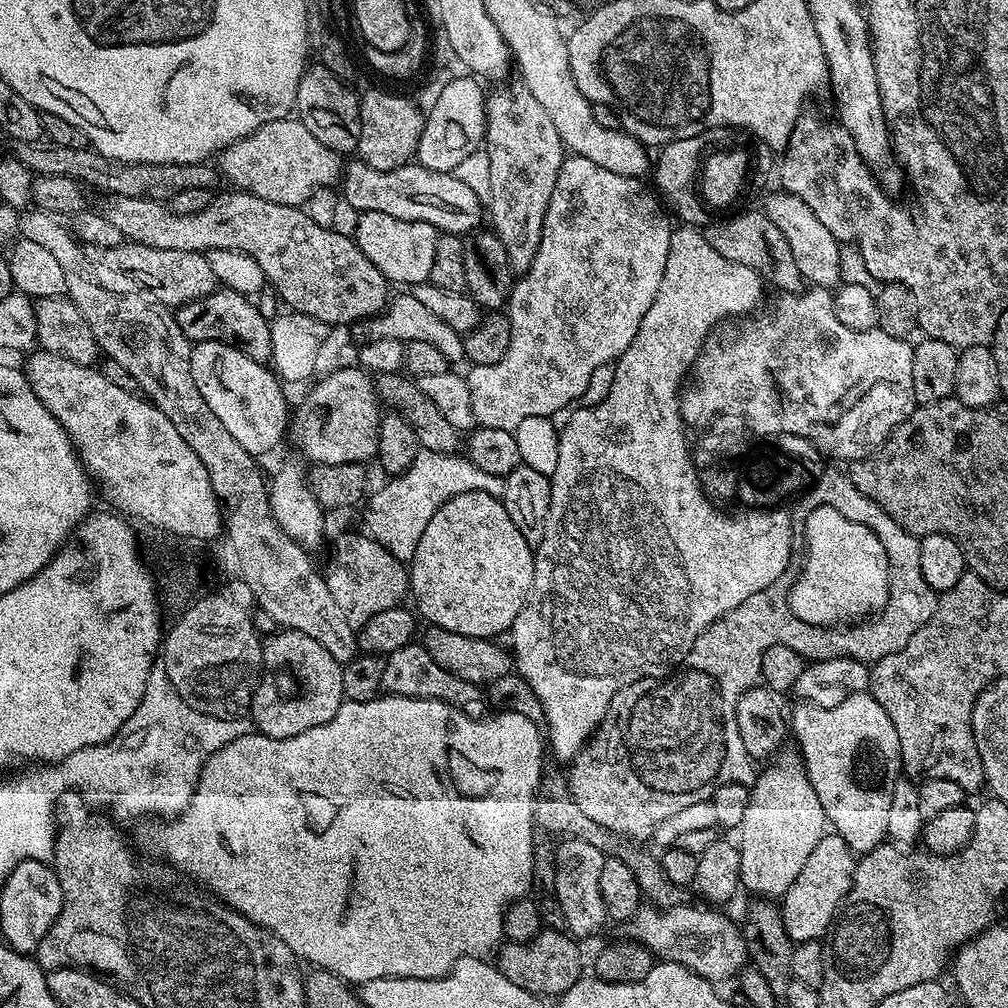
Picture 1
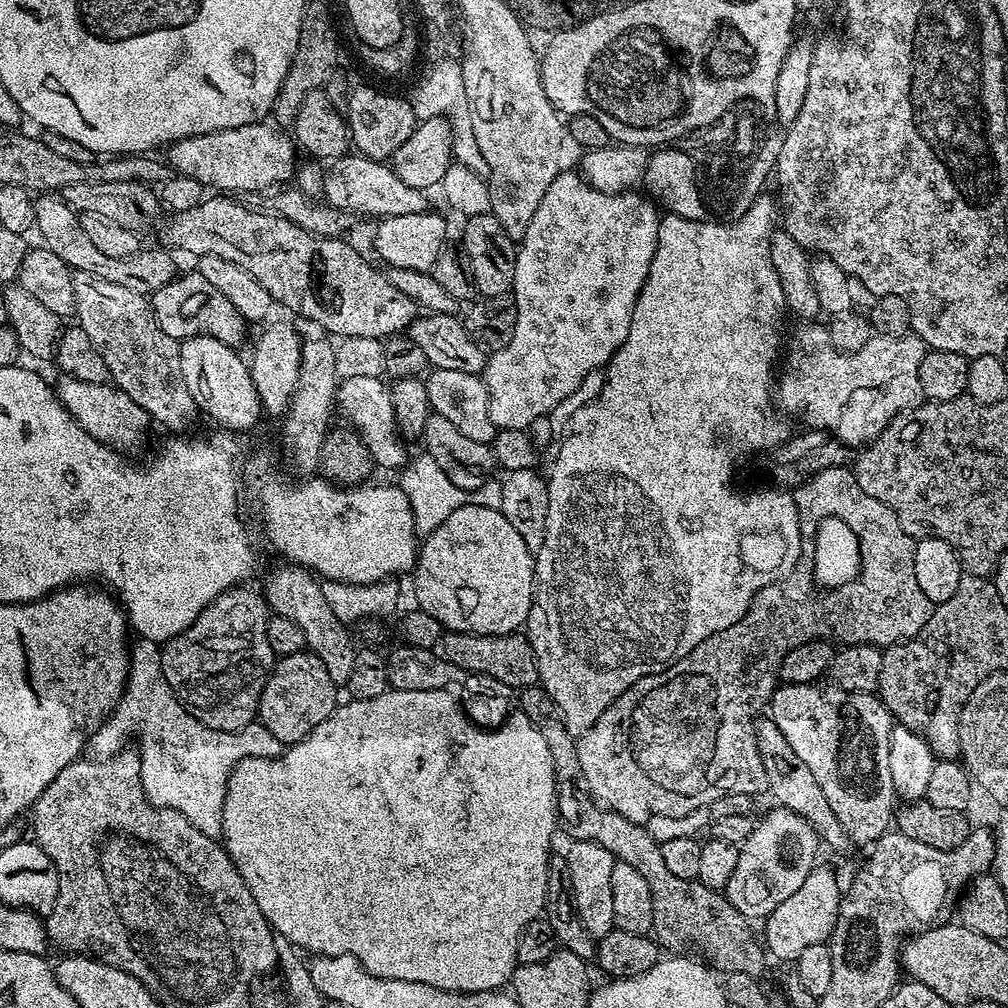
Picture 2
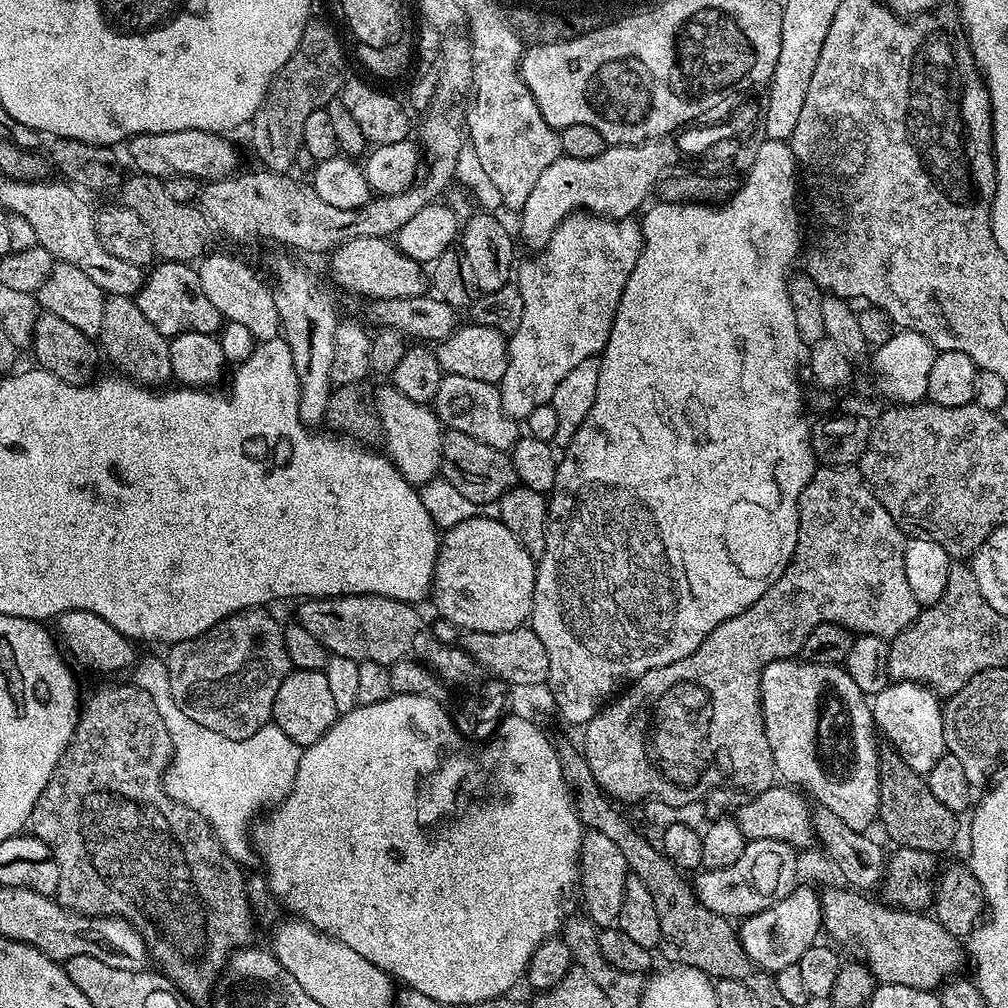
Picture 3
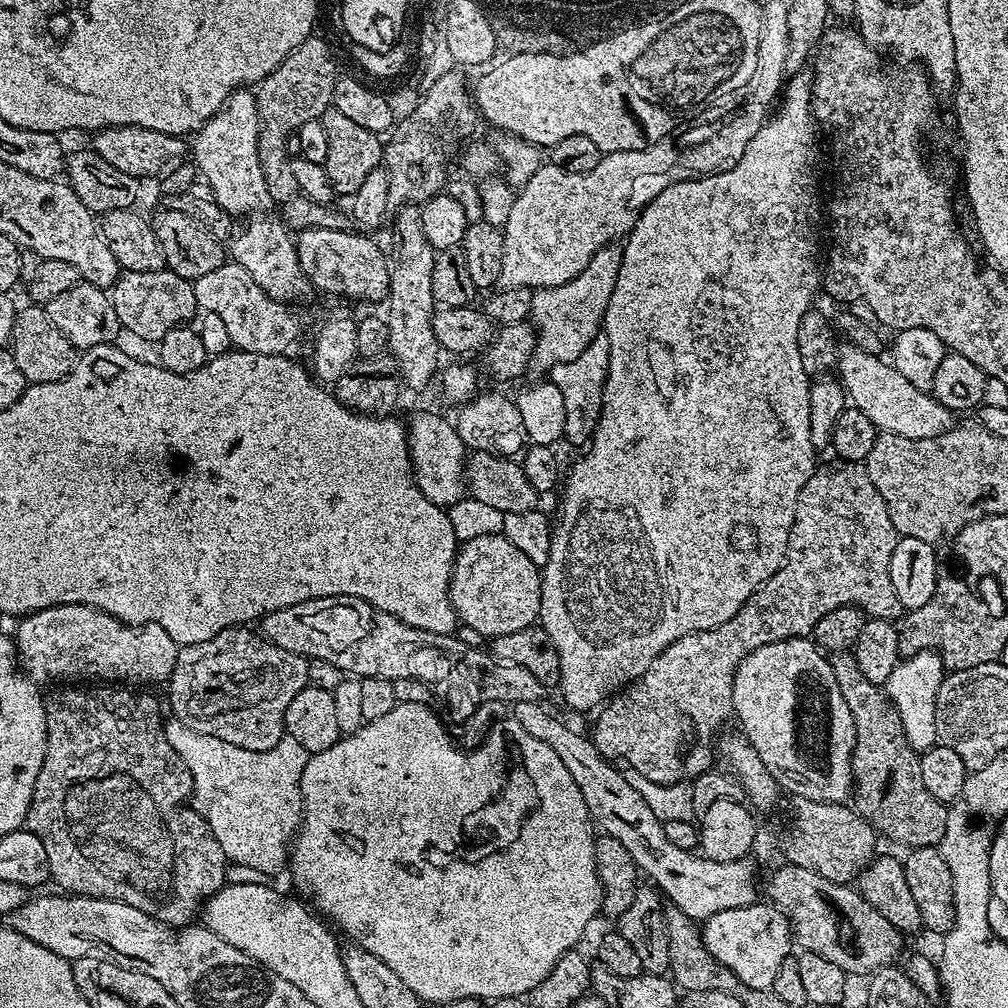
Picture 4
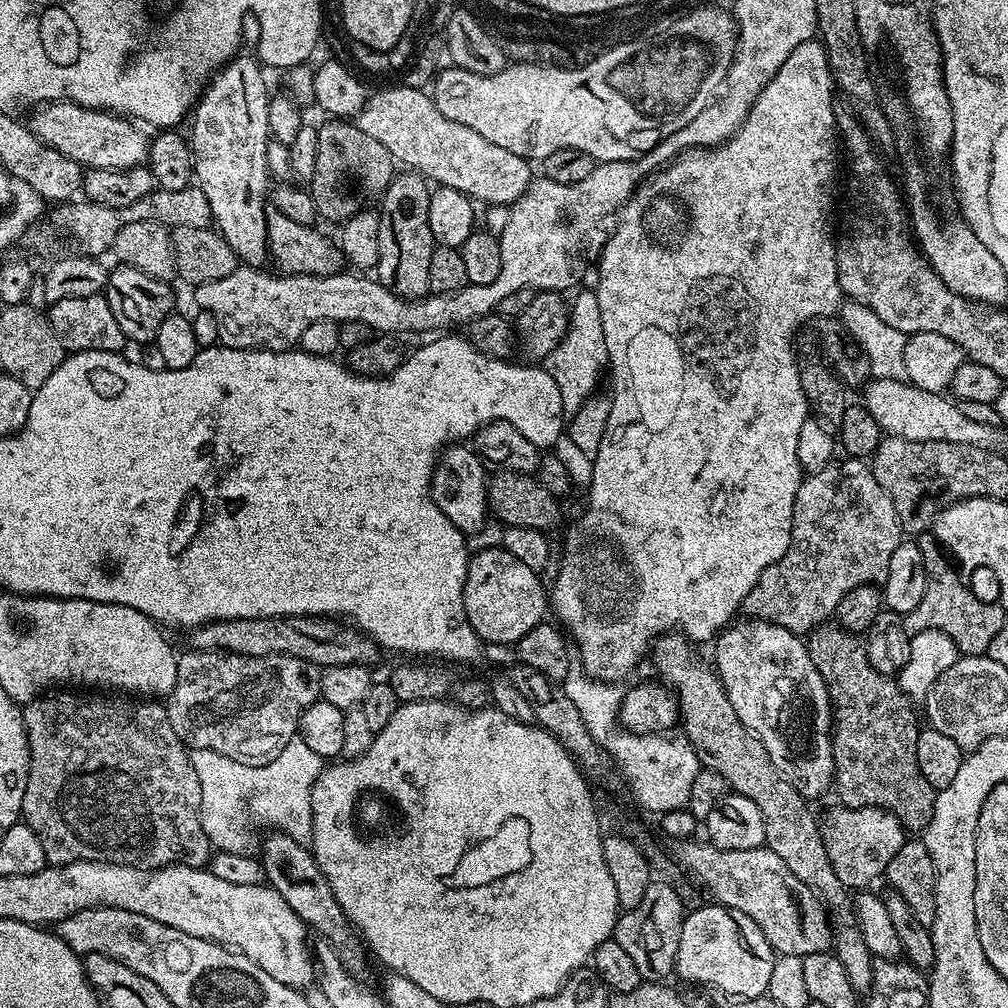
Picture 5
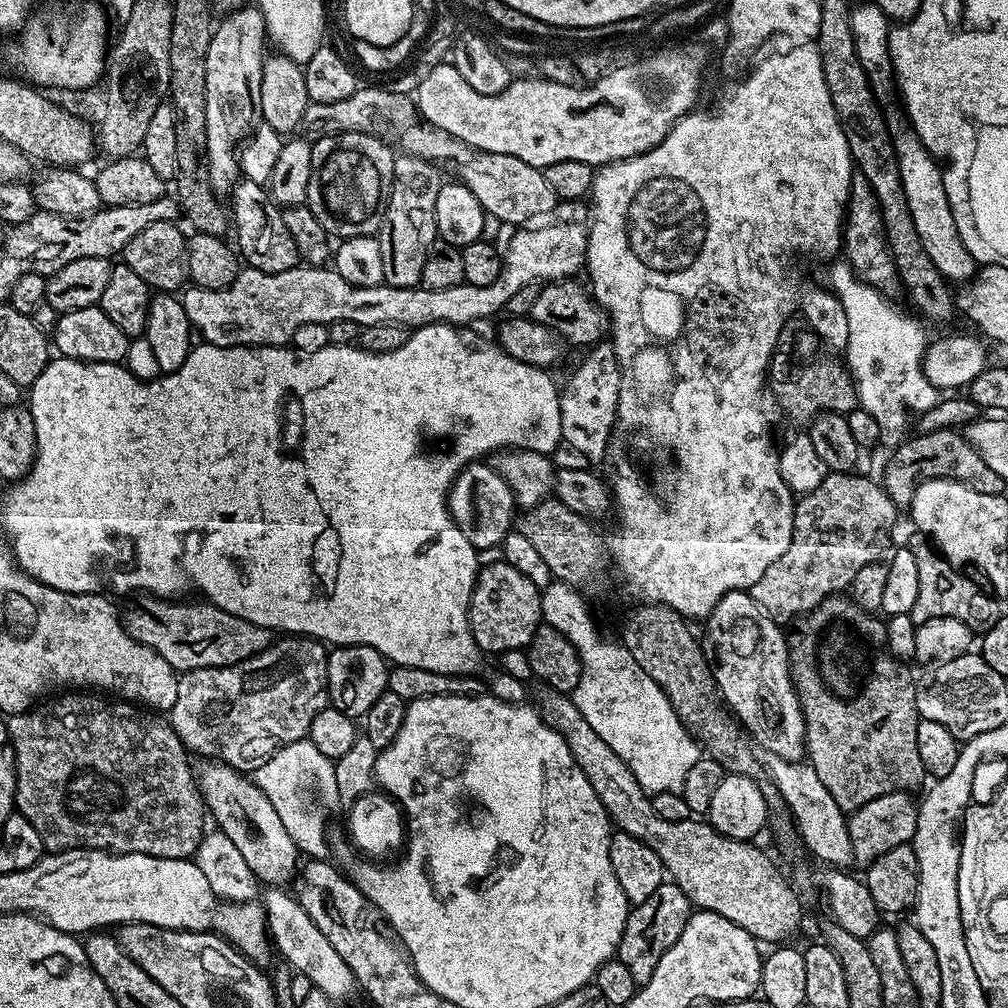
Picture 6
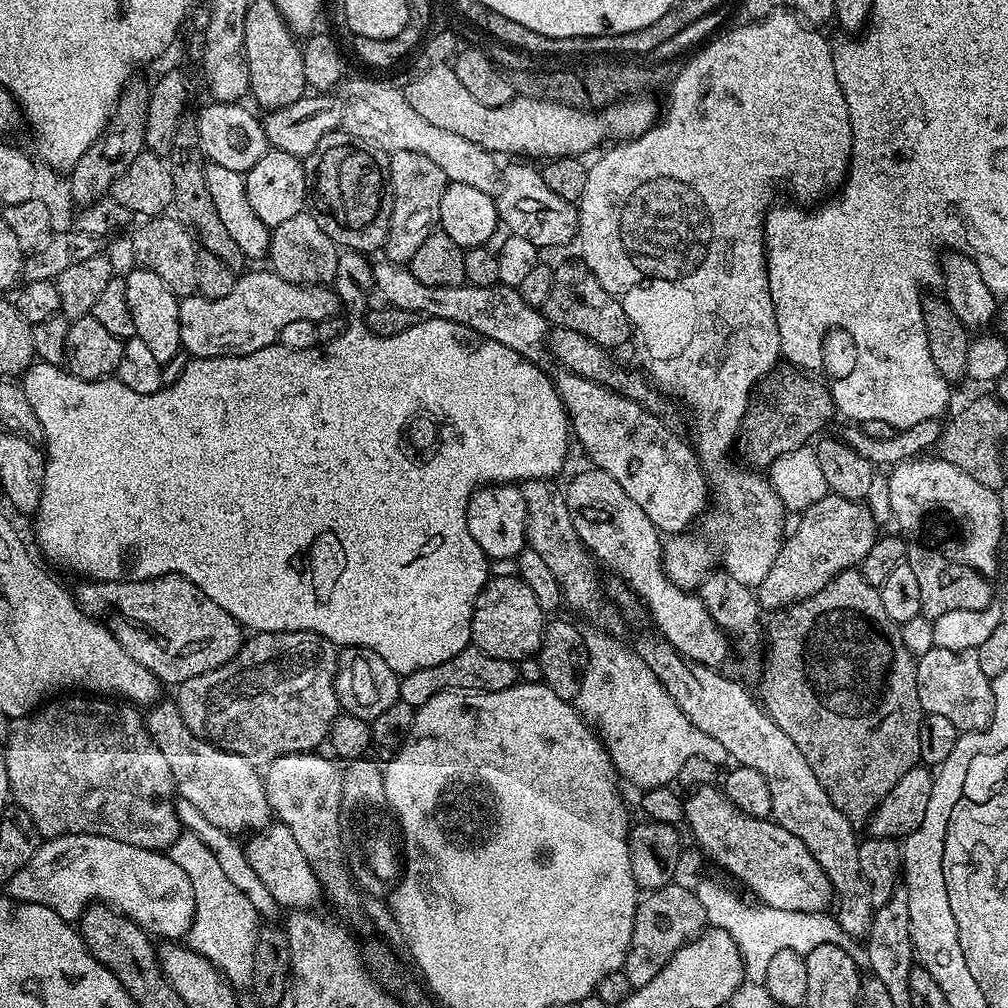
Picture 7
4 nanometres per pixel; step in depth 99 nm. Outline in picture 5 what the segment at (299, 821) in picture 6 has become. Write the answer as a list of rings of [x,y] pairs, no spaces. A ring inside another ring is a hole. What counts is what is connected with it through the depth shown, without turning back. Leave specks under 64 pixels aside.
[[[299,738],[289,742],[282,750],[282,754],[278,754],[278,758],[274,758],[269,764],[247,764],[246,762],[238,762],[234,758],[226,758],[226,754],[218,754],[214,750],[202,750],[201,748],[191,749],[192,765],[194,770],[198,770],[198,782],[202,786],[202,806],[200,807],[200,817],[202,818],[202,830],[206,830],[206,838],[212,843],[213,849],[219,850],[221,846],[226,846],[226,854],[229,850],[238,850],[248,842],[248,834],[250,834],[250,826],[252,826],[252,800],[268,800],[264,796],[290,796],[288,800],[292,800],[292,796],[296,796],[298,806],[302,806],[302,796],[312,796],[314,790],[314,782],[320,777],[322,771],[322,758],[318,754],[314,754],[314,750],[310,750],[310,746],[306,746],[306,742]]]

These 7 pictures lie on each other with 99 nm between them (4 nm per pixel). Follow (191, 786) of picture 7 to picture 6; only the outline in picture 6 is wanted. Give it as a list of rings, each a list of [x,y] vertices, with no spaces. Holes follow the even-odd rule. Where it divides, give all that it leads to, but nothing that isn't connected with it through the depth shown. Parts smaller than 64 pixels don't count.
[[[207,758],[201,759],[199,763],[195,765],[194,775],[211,823],[213,820],[218,831],[226,834],[226,838],[238,846],[242,858],[246,858],[246,866],[250,866],[261,885],[287,885],[287,880],[291,876],[293,879],[294,869],[301,863],[302,853],[296,847],[290,830],[286,830],[282,818],[278,818],[278,810],[270,806],[270,798],[262,794],[255,779],[249,778],[238,768]]]

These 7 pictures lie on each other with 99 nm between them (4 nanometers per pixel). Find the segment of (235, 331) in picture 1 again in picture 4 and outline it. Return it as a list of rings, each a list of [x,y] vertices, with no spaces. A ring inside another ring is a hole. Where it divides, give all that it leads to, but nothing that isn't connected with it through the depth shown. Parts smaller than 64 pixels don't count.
[[[168,267],[149,272],[125,272],[121,271],[116,283],[110,289],[114,314],[118,314],[118,322],[125,333],[133,332],[140,340],[152,340],[158,342],[170,330],[189,323],[188,320],[195,312],[198,312],[196,295],[192,289],[193,281],[174,274]]]

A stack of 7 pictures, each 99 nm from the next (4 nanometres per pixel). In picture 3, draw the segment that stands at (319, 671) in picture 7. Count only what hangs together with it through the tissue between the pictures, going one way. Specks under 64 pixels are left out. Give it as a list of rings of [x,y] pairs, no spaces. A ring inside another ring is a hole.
[[[247,608],[218,622],[206,634],[167,649],[174,702],[198,726],[241,740],[258,734],[271,721],[278,686],[293,667],[286,654],[284,628],[268,612],[264,608]]]

